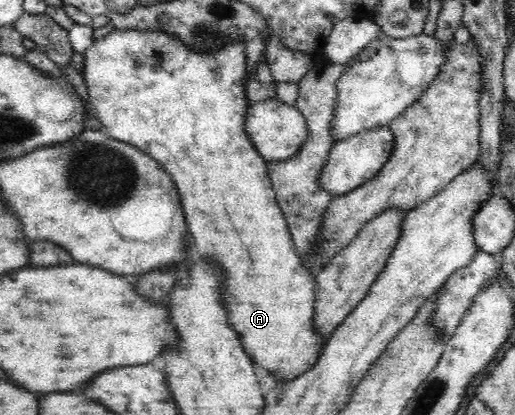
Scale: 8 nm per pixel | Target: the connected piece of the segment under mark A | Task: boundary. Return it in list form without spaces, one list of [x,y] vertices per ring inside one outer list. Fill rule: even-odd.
[[[112,29],[105,35],[98,35],[94,43],[84,51],[84,70],[82,75],[86,80],[88,101],[94,105],[96,116],[100,120],[99,128],[104,129],[109,136],[118,141],[124,141],[142,150],[142,152],[153,157],[170,175],[180,194],[180,201],[187,228],[193,240],[194,260],[214,260],[222,272],[224,272],[224,283],[222,283],[222,302],[228,312],[228,321],[231,327],[240,334],[242,346],[252,361],[262,365],[266,371],[274,375],[276,383],[287,382],[301,373],[304,373],[321,356],[327,339],[320,337],[314,329],[313,315],[315,302],[315,276],[307,271],[301,262],[299,252],[295,250],[290,230],[283,216],[282,209],[275,199],[275,191],[272,188],[270,178],[267,176],[267,161],[258,153],[254,144],[248,139],[245,130],[246,113],[250,105],[245,94],[248,83],[246,73],[245,41],[234,41],[224,45],[222,49],[212,49],[212,52],[198,53],[188,49],[179,39],[173,35],[166,35],[163,31],[134,31],[133,29]]]

